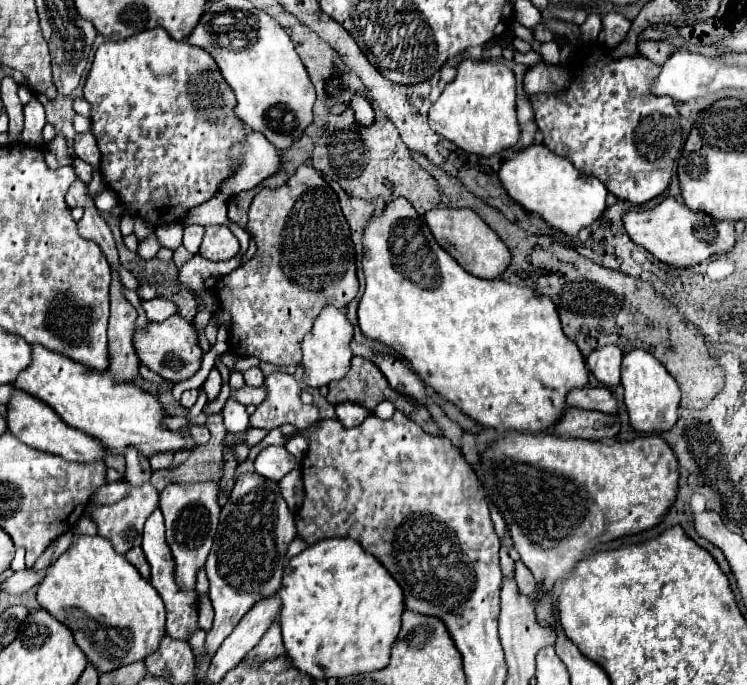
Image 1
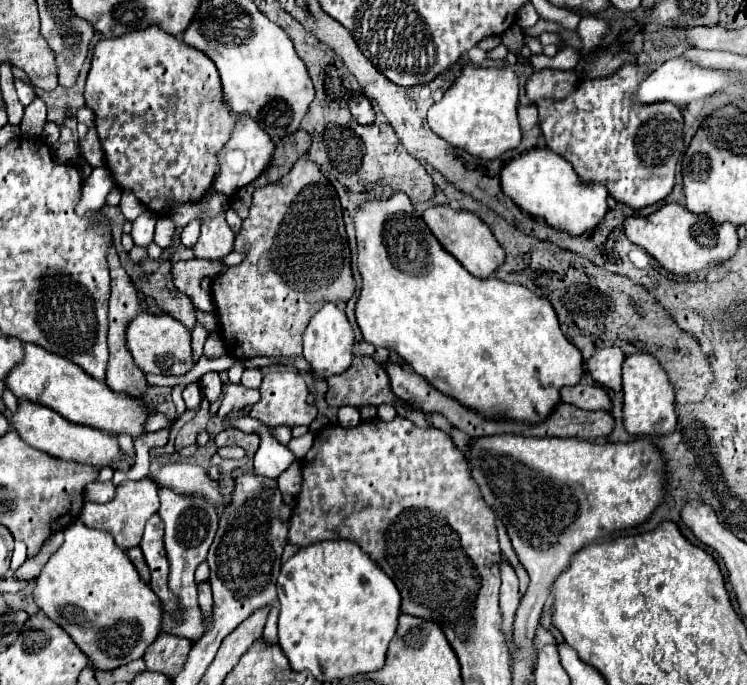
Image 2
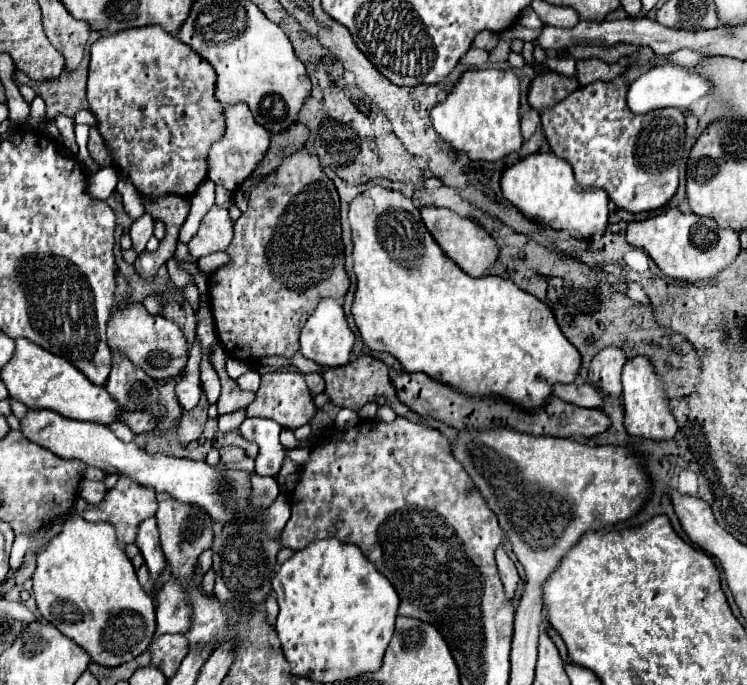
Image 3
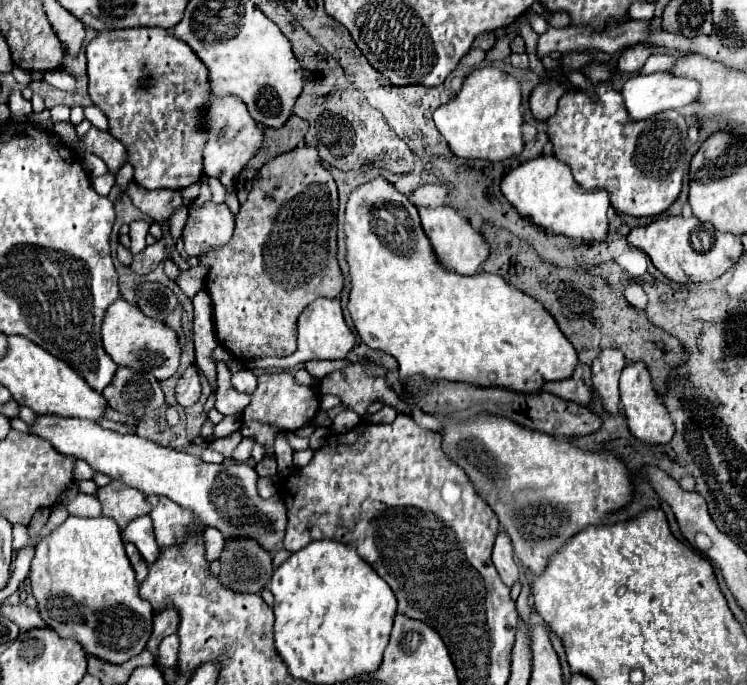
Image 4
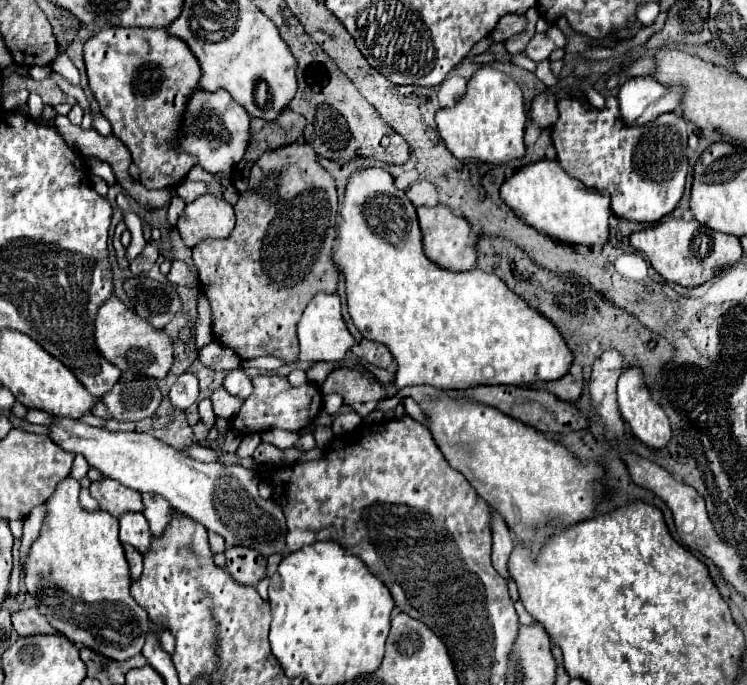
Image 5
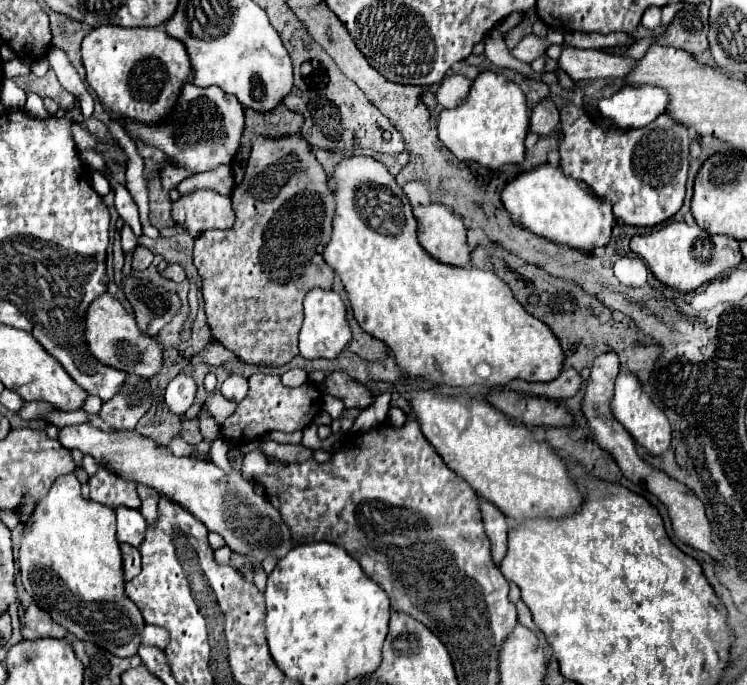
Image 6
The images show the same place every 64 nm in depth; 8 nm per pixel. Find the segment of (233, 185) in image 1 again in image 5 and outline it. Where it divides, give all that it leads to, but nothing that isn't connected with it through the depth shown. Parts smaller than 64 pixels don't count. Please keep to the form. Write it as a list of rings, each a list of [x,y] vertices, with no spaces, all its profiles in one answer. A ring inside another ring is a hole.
[[[206,90],[196,92],[188,102],[182,132],[182,148],[192,154],[206,172],[222,174],[224,178],[232,176],[234,166],[244,158],[248,144],[252,142],[250,114],[224,90],[214,94]]]

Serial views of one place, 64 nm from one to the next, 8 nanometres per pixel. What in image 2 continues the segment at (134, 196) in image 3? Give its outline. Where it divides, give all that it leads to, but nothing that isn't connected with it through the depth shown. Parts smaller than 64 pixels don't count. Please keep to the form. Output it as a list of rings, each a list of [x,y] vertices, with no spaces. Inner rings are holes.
[[[128,190],[122,192],[119,207],[126,220],[131,222],[146,210],[145,206]]]

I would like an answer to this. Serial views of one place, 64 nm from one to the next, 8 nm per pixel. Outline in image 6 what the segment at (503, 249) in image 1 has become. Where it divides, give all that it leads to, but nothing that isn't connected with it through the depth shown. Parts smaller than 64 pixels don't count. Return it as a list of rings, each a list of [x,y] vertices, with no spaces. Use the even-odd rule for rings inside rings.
[[[442,204],[416,206],[414,216],[418,220],[418,240],[434,260],[448,266],[466,266],[470,262],[462,216]]]

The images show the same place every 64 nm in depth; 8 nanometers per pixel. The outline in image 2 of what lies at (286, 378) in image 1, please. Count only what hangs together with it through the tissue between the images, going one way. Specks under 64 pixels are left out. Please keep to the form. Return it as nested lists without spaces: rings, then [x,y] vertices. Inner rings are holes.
[[[268,372],[262,380],[262,386],[260,386],[260,402],[252,406],[250,414],[256,418],[256,420],[262,420],[262,424],[270,424],[272,428],[274,426],[308,426],[318,410],[316,406],[310,406],[306,404],[306,396],[308,396],[308,388],[306,388],[306,382],[304,378],[298,374],[298,372]]]

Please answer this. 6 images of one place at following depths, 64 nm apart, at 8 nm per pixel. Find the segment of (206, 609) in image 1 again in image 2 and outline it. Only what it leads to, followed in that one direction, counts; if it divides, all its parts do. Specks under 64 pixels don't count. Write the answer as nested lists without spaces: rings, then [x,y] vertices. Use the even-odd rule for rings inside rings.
[[[209,580],[198,584],[198,604],[203,619],[212,617],[213,597]]]

